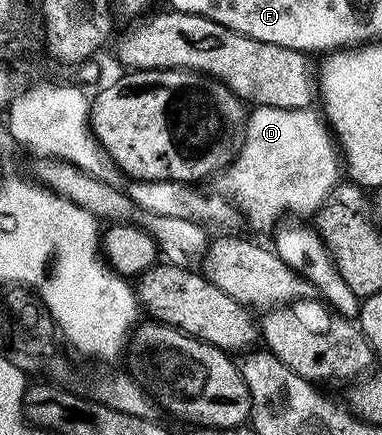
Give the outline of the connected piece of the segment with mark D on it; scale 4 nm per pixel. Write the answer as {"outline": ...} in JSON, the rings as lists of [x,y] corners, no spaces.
{"outline":[[[256,105],[247,117],[243,145],[234,161],[223,170],[218,181],[220,187],[239,204],[240,211],[247,216],[247,221],[253,228],[271,231],[283,221],[283,212],[300,213],[303,217],[310,213],[311,216],[318,214],[336,185],[340,184],[341,150],[330,124],[318,108],[286,109]]]}

